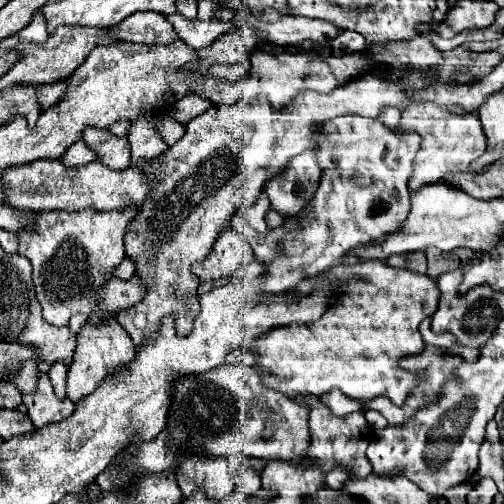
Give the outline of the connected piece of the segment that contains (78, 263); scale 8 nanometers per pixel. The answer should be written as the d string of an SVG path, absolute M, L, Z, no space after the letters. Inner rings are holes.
M124 209L124 211L42 211L36 215L36 221L32 225L26 225L20 233L20 255L26 255L34 267L32 279L36 287L36 297L42 305L44 319L52 325L68 325L70 317L76 313L90 315L100 301L100 289L106 281L110 281L114 275L116 265L124 259L124 235L128 229L128 223L136 217L138 209Z

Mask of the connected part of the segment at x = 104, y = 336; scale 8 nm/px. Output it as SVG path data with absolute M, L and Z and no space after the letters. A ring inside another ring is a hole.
M108 319L102 327L82 327L74 353L74 363L67 373L67 397L71 401L84 399L92 391L96 391L96 387L100 387L100 383L108 379L112 371L116 371L116 367L132 361L132 355L136 355L136 347L130 335L116 323L116 319Z

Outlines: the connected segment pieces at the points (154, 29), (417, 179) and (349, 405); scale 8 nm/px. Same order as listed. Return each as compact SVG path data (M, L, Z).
M146 11L142 15L130 15L116 27L116 39L130 41L130 43L160 43L170 45L176 41L176 31L168 23L166 15L156 11Z
M410 103L402 111L400 119L400 131L416 131L422 135L422 147L420 153L416 155L414 161L414 171L412 171L412 187L422 187L422 185L432 185L440 183L446 175L458 173L458 171L468 171L470 163L478 159L486 151L486 139L484 139L484 129L480 127L480 115L476 111L462 111L454 113L446 107L440 107L436 103Z
M332 389L332 391L324 393L324 395L320 395L320 399L322 399L322 401L328 405L328 409L330 409L332 413L336 413L338 417L348 415L348 413L352 413L352 411L362 411L362 403L348 399L342 391L336 391L336 389Z

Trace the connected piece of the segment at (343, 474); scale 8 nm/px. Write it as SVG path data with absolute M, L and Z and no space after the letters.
M336 467L336 469L332 469L328 475L326 475L326 485L330 487L330 489L340 489L342 487L342 483L346 481L346 479L350 479L352 475L348 473L348 471L344 471L342 467Z

